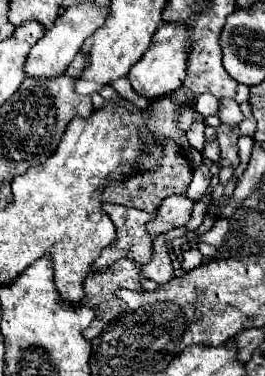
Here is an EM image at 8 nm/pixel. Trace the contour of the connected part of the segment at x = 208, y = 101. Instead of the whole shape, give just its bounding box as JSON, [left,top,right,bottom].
[195,94,219,116]

